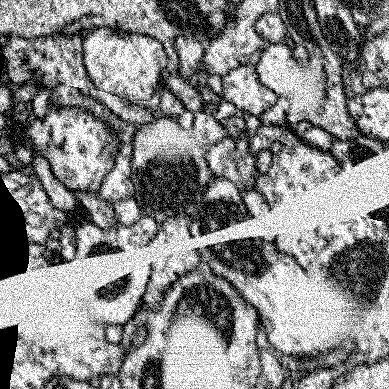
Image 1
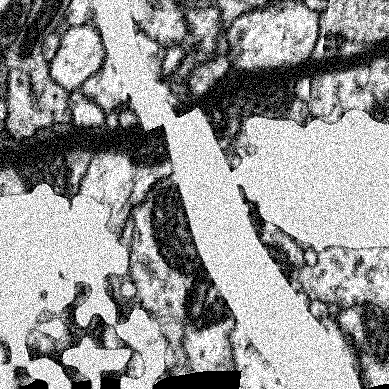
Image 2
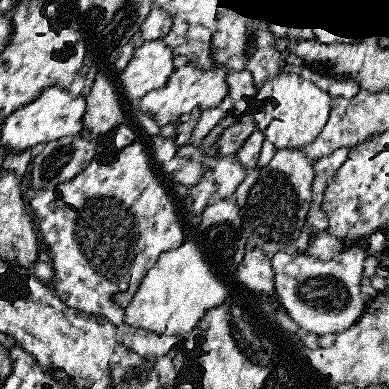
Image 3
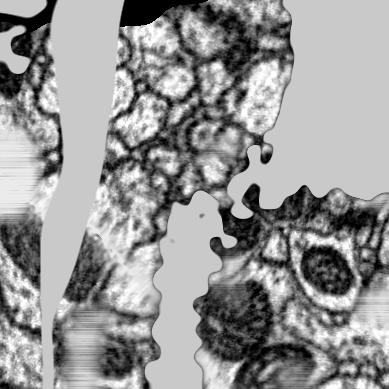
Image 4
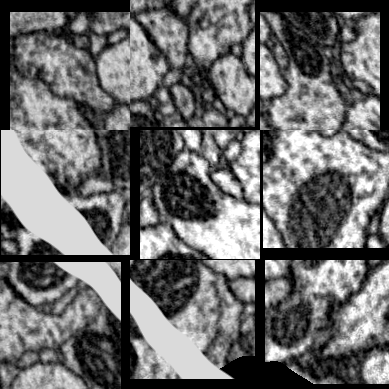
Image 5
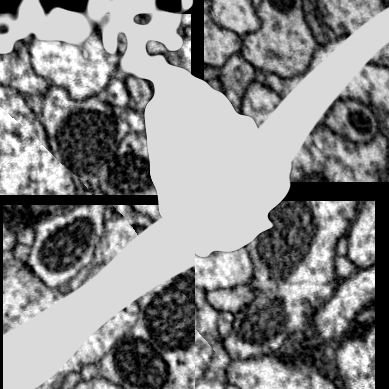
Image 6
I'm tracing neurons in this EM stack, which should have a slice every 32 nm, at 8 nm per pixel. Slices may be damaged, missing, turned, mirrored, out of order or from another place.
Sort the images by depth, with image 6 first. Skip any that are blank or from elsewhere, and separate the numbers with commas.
6, 5, 4, 3, 2, 1

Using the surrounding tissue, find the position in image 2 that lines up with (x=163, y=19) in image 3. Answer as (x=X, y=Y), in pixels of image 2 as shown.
(x=87, y=2)

